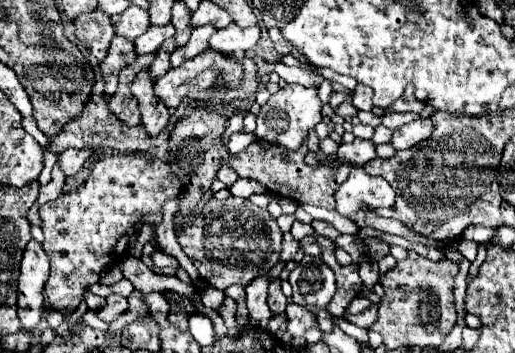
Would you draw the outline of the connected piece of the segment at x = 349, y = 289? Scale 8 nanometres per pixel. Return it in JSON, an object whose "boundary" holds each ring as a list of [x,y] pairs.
{"boundary":[[[322,249],[322,261],[326,261],[326,265],[334,271],[336,275],[336,293],[330,299],[326,311],[332,317],[342,317],[350,305],[350,301],[354,297],[360,295],[360,287],[362,287],[362,279],[358,275],[358,263],[350,263],[348,267],[340,267],[334,261],[334,251],[330,249]]]}

